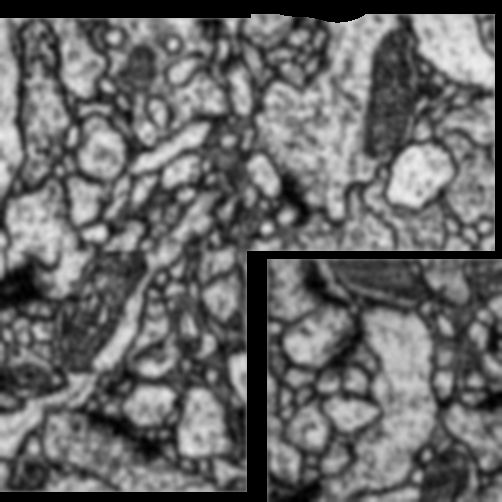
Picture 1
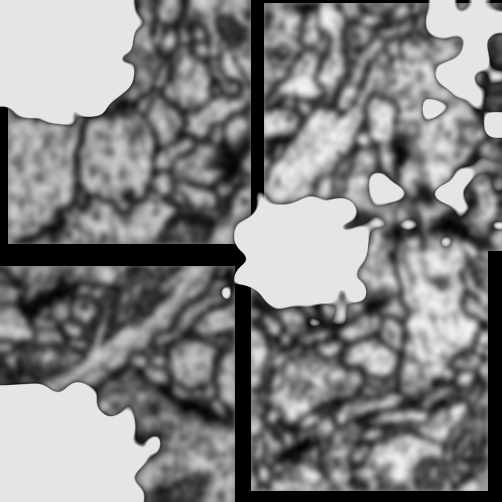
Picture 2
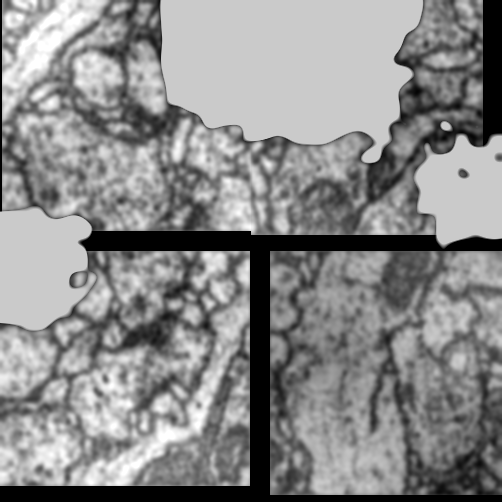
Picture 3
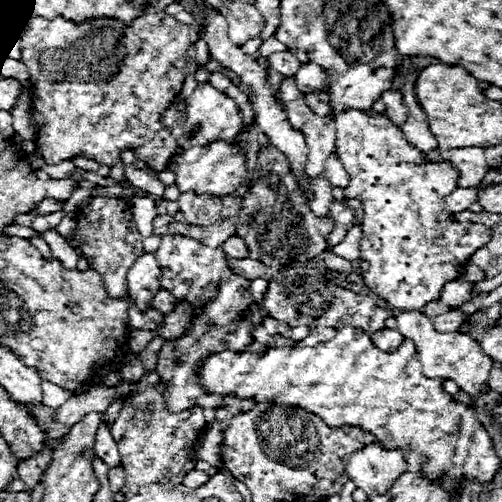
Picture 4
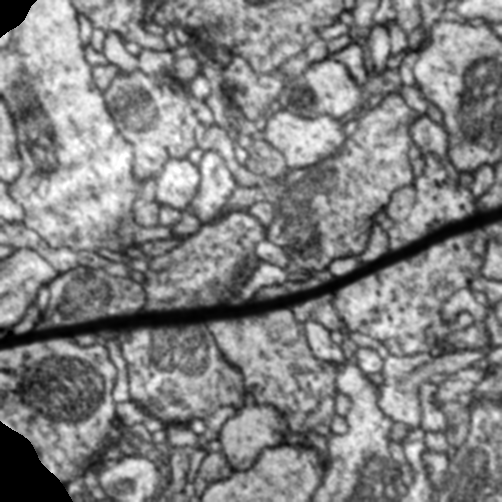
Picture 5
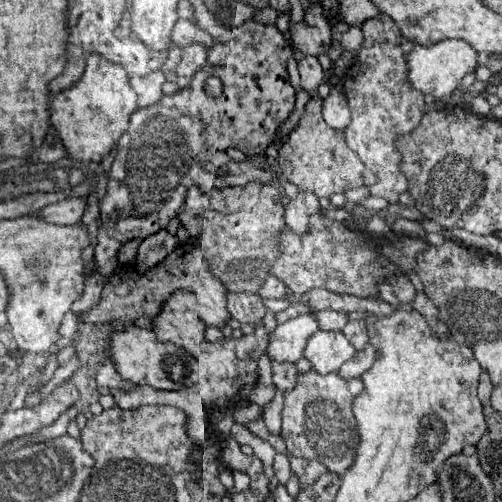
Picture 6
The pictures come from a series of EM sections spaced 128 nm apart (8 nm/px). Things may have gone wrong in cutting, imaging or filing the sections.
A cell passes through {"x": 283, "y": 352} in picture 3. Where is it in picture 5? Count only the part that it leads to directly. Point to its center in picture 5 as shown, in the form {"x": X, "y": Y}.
{"x": 318, "y": 339}

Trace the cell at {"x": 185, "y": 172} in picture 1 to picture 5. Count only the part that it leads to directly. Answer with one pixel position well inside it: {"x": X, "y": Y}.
{"x": 398, "y": 400}

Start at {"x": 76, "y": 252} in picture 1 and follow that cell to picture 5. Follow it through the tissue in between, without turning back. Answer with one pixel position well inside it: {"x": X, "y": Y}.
{"x": 482, "y": 87}

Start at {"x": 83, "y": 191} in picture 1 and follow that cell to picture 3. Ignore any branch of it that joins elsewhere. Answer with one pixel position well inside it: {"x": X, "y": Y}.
{"x": 67, "y": 329}

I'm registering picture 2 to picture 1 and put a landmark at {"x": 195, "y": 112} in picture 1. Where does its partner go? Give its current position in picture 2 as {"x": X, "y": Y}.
{"x": 288, "y": 74}

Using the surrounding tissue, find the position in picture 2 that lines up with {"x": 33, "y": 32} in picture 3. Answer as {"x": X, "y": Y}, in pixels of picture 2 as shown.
{"x": 91, "y": 336}

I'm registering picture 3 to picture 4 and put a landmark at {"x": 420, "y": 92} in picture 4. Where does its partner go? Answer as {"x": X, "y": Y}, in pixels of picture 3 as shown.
{"x": 9, "y": 383}

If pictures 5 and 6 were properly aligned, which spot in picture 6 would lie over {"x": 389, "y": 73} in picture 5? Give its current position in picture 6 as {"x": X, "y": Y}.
{"x": 101, "y": 339}

